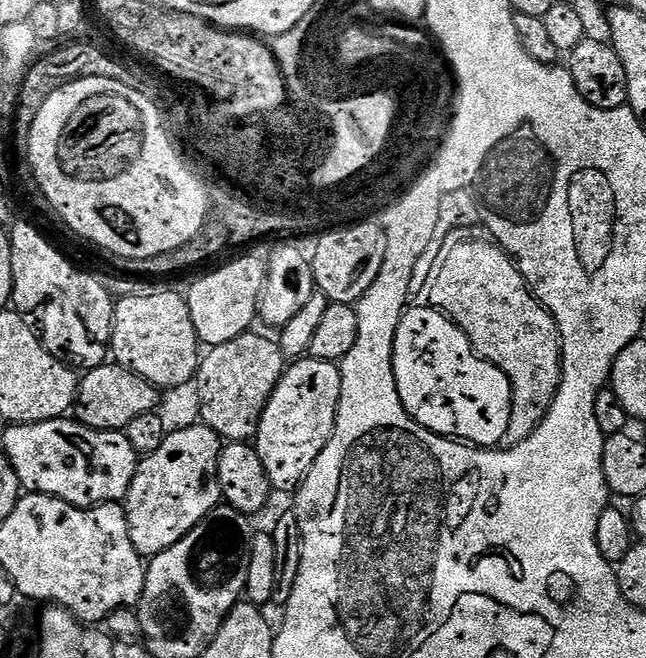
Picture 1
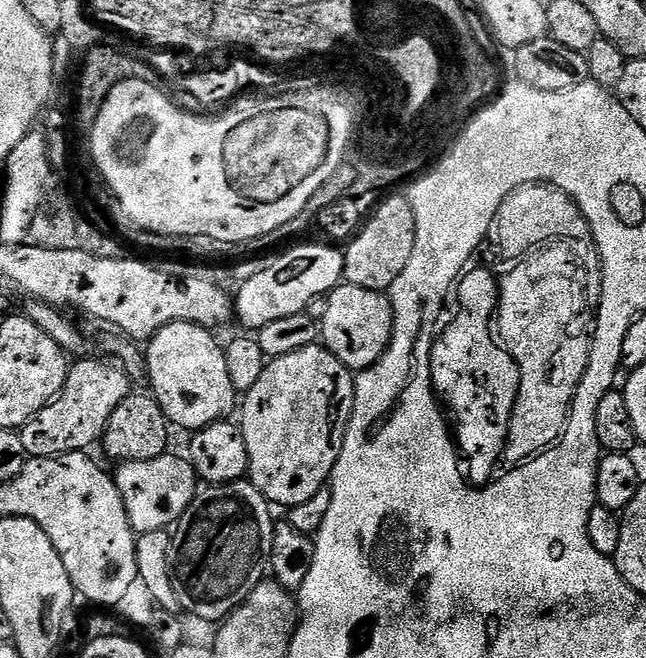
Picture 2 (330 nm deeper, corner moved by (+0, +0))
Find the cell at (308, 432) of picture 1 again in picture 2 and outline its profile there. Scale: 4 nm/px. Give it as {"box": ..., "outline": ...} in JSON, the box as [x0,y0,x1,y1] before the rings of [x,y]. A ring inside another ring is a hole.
{"box":[238,343,356,510],"outline":[[[319,343],[294,350],[294,354],[277,356],[265,363],[258,382],[243,393],[238,427],[246,442],[250,482],[269,502],[284,504],[289,510],[314,498],[320,488],[329,483],[346,438],[355,397],[356,382],[352,369]]]}

